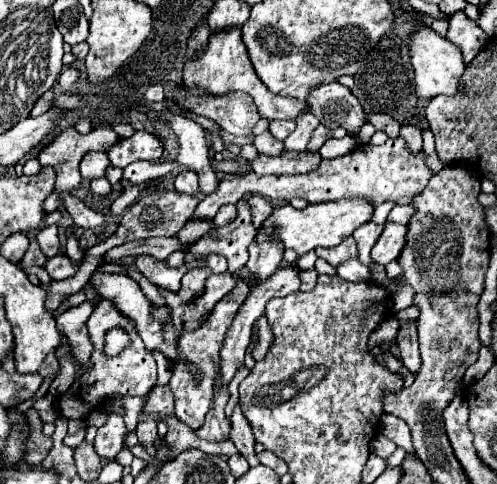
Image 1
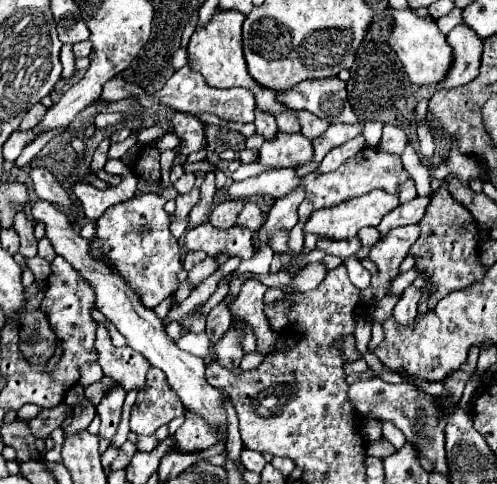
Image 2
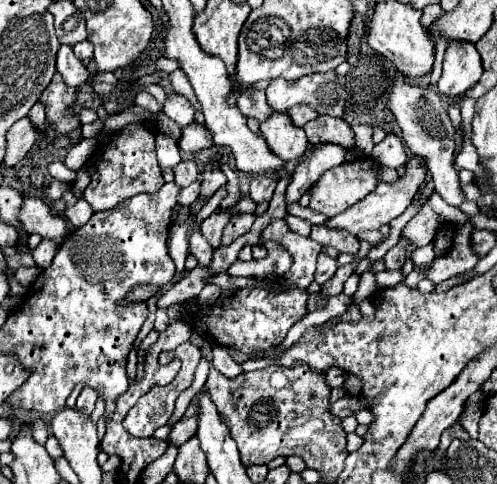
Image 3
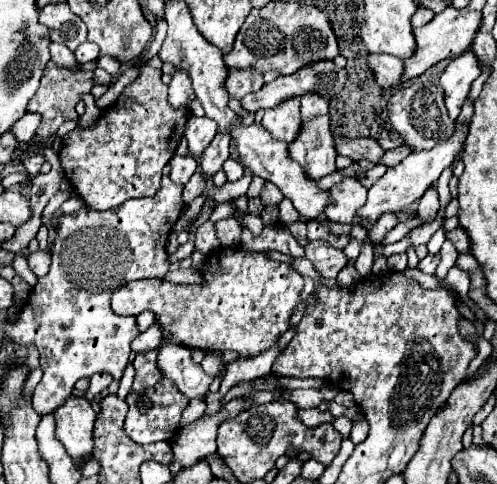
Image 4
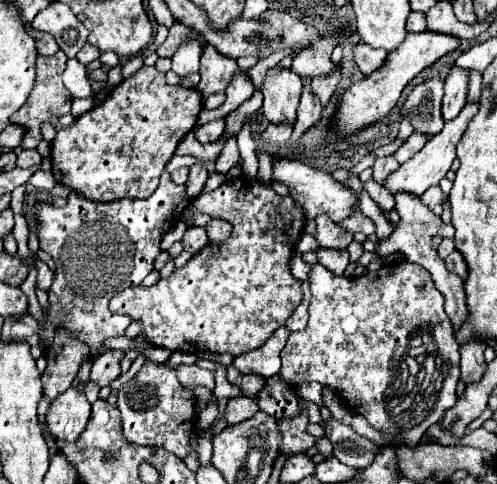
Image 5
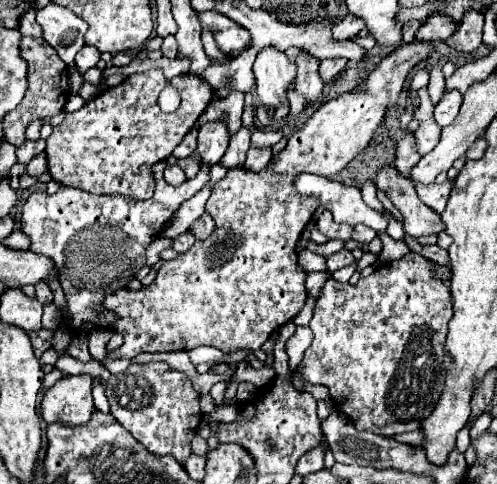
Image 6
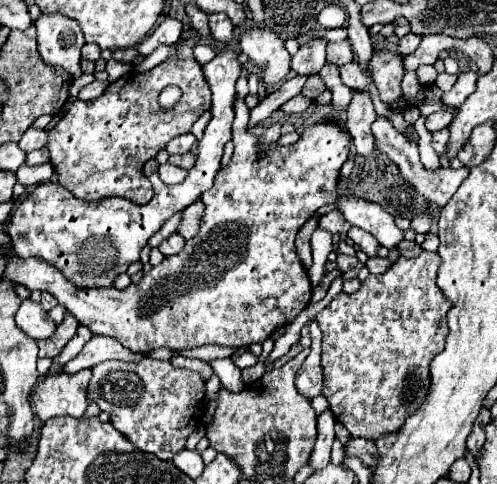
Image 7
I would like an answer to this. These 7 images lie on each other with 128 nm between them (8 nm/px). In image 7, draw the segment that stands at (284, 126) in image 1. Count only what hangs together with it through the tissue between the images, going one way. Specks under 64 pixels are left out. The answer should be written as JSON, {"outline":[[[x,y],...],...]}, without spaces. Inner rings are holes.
{"outline":[[[344,40],[344,42],[330,42],[326,46],[326,60],[330,64],[334,64],[334,66],[344,66],[344,64],[352,62],[352,56],[354,56],[354,52],[352,52],[352,46],[350,46],[348,40]]]}

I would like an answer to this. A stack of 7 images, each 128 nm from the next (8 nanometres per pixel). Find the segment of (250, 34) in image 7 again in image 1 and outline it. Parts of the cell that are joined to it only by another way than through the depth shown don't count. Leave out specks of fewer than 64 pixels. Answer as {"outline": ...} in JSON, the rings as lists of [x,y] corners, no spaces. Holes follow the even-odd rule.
{"outline":[[[284,152],[280,156],[264,156],[260,154],[258,160],[252,164],[252,170],[258,176],[292,176],[292,174],[308,174],[318,168],[320,164],[318,152]]]}

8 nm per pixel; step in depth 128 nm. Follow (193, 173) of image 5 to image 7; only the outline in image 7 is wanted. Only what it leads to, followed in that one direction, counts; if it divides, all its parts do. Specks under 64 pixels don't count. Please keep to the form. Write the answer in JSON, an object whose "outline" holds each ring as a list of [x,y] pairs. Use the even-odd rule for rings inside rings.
{"outline":[[[190,152],[182,154],[182,156],[170,156],[170,162],[180,166],[180,168],[184,168],[184,170],[192,170],[194,168],[194,160],[196,160],[196,156],[190,154]]]}

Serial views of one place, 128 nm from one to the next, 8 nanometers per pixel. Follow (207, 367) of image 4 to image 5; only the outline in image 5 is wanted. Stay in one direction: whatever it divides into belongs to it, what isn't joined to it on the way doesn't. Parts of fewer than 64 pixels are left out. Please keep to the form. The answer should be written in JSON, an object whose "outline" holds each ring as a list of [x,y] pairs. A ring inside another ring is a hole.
{"outline":[[[215,363],[215,366],[215,388],[213,390],[215,397],[218,399],[230,399],[242,396],[241,390],[236,386],[232,386],[232,384],[228,382],[226,377],[226,367],[221,363]]]}

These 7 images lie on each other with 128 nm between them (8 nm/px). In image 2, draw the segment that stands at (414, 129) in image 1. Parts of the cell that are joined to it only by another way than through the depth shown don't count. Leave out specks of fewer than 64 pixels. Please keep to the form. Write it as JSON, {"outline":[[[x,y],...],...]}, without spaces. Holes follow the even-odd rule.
{"outline":[[[408,142],[406,148],[404,148],[404,152],[402,152],[402,164],[404,164],[406,172],[414,178],[418,196],[430,196],[432,188],[430,188],[428,168],[422,164],[422,160],[420,160],[420,156],[416,152],[416,146],[412,142]]]}

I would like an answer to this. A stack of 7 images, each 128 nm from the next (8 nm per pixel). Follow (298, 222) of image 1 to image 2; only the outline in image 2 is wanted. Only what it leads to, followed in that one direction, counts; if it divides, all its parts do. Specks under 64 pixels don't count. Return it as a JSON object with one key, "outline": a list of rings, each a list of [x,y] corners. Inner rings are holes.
{"outline":[[[372,190],[364,196],[356,196],[352,200],[346,200],[344,204],[336,204],[332,208],[322,208],[322,210],[314,210],[310,214],[310,218],[304,224],[304,234],[316,234],[318,238],[328,238],[328,240],[344,240],[344,238],[352,238],[358,234],[360,228],[364,226],[378,226],[380,220],[384,218],[384,214],[388,214],[390,210],[394,210],[398,206],[398,196],[382,192],[382,190]]]}

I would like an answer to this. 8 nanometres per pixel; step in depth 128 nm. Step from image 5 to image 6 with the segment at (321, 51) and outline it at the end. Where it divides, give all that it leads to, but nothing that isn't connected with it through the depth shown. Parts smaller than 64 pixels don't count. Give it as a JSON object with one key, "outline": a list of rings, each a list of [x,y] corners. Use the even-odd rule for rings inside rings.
{"outline":[[[348,14],[346,18],[342,18],[340,22],[336,22],[334,26],[332,26],[332,36],[334,36],[334,40],[346,40],[346,38],[352,38],[352,36],[356,36],[360,30],[362,30],[362,20],[358,18],[358,16],[354,16],[354,14]]]}

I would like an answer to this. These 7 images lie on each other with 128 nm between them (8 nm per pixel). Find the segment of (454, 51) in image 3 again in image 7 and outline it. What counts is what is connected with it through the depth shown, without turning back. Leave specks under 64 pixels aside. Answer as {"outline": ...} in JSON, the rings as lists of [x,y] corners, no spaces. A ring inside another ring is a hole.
{"outline":[[[446,106],[446,110],[440,110],[440,112],[434,112],[434,114],[430,114],[428,118],[426,118],[426,128],[430,130],[430,132],[436,132],[436,130],[442,130],[442,128],[446,128],[450,122],[452,122],[452,118],[454,118],[454,106]]]}

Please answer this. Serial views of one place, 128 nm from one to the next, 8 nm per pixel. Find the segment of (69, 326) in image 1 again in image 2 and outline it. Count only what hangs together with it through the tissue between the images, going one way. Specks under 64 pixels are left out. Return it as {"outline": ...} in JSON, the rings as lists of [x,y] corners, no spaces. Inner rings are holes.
{"outline":[[[90,362],[90,364],[84,364],[80,366],[80,384],[82,386],[90,386],[94,382],[98,382],[102,378],[102,368],[98,366],[98,362]]]}

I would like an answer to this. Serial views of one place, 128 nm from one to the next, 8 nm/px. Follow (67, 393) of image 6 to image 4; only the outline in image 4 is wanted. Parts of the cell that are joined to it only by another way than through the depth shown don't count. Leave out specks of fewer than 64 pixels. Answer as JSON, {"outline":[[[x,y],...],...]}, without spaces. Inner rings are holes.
{"outline":[[[70,396],[56,412],[56,438],[64,444],[74,464],[82,468],[94,448],[96,412],[84,396]]]}

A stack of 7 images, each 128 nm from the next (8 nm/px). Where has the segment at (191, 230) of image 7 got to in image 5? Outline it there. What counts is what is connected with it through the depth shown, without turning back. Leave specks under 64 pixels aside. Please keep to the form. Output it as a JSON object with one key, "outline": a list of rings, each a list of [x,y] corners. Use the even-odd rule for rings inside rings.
{"outline":[[[214,218],[210,222],[210,226],[206,226],[206,232],[208,232],[210,242],[224,242],[232,232],[232,224],[228,224],[228,222],[220,220],[220,218]]]}

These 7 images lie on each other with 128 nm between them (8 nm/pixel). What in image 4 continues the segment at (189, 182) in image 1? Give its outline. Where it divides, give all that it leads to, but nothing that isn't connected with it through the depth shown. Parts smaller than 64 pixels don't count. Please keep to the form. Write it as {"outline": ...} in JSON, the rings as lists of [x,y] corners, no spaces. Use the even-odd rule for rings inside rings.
{"outline":[[[172,156],[170,166],[172,166],[170,180],[174,184],[182,184],[182,186],[192,178],[192,174],[198,168],[198,164],[196,164],[196,160],[192,156]]]}

